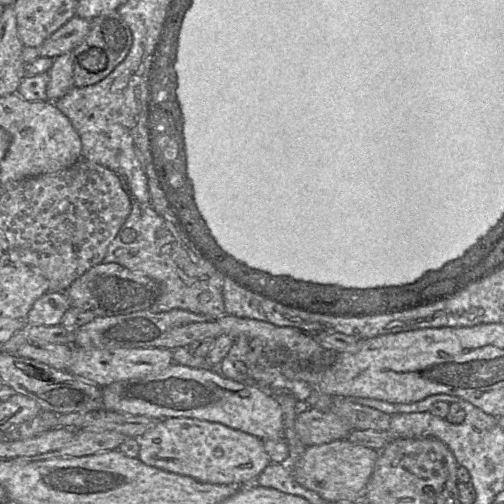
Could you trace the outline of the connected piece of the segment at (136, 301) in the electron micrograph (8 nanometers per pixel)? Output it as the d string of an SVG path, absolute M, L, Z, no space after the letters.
M100 263L77 278L65 290L71 307L92 311L96 317L107 317L149 310L159 296L157 283L117 263Z

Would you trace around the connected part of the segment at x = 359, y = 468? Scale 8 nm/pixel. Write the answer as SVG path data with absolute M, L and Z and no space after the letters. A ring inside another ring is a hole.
M335 440L322 445L308 446L299 461L292 467L296 481L331 502L365 499L367 486L379 452L350 442Z

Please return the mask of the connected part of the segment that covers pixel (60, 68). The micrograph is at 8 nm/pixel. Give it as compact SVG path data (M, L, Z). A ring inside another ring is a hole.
M67 52L54 59L53 65L48 71L47 99L49 101L57 101L74 87L73 68L72 52Z

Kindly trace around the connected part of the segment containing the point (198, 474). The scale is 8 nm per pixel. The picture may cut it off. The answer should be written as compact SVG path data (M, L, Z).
M190 417L161 420L138 441L138 459L144 464L211 484L250 485L271 463L260 438L221 423Z

